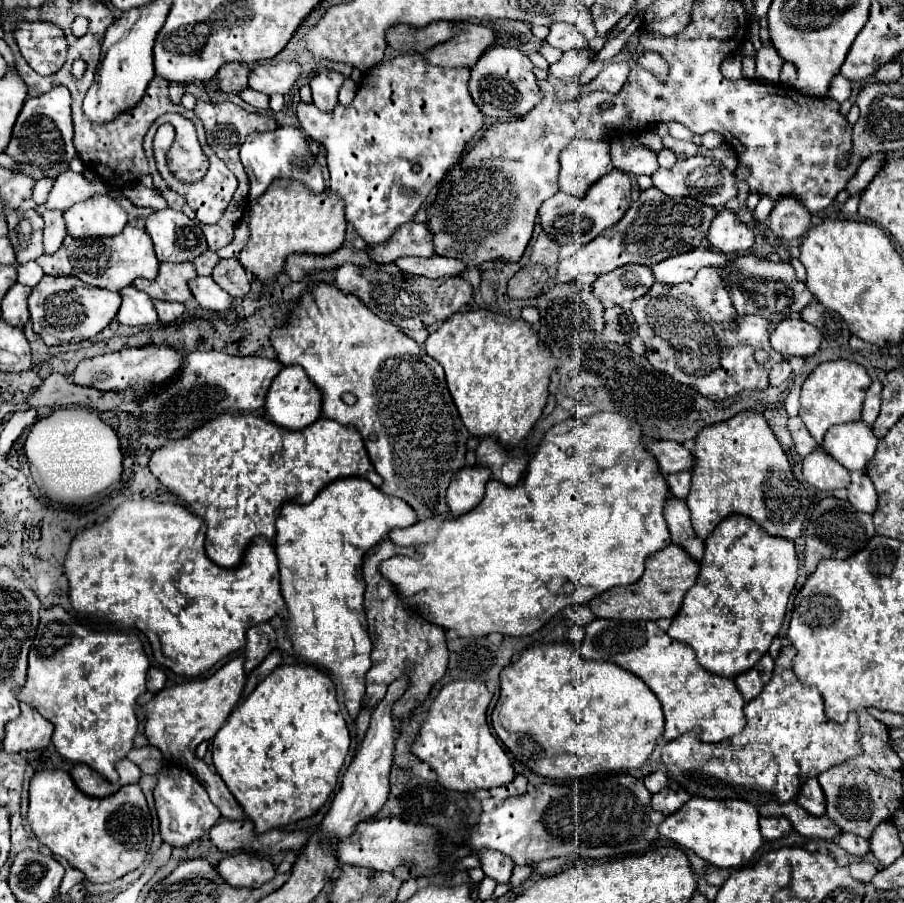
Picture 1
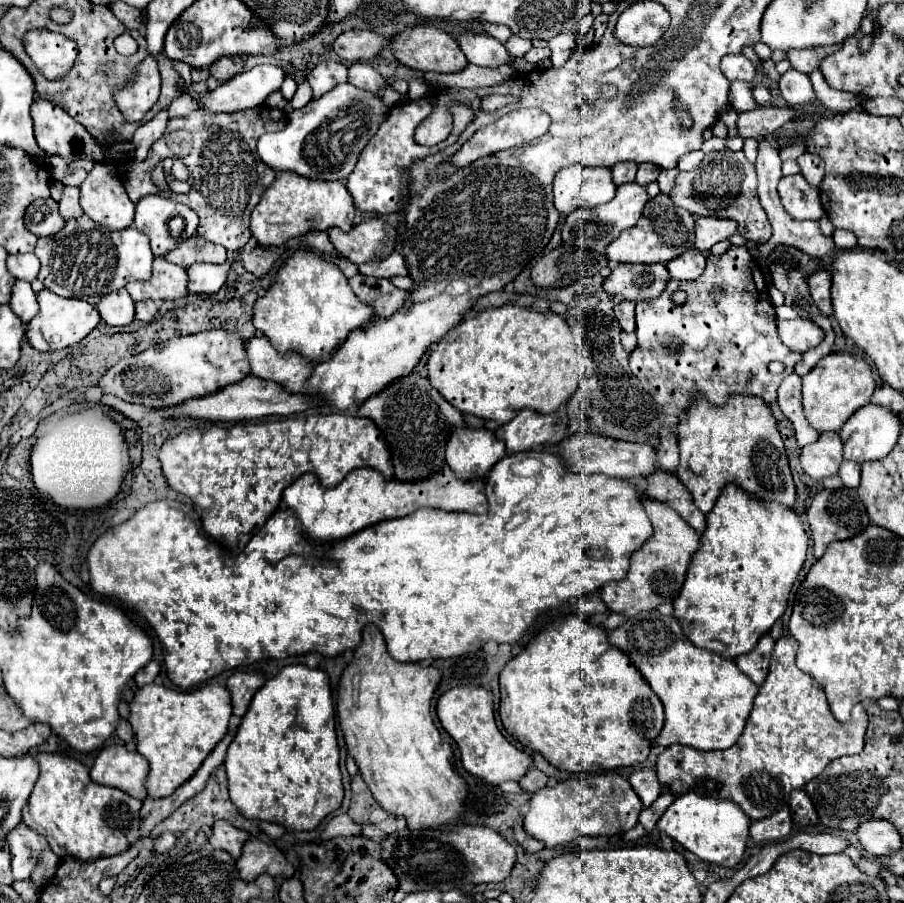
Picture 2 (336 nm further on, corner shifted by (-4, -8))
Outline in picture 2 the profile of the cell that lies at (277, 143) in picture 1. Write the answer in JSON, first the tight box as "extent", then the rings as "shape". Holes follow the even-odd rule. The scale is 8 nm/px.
{"extent":[256,83,388,181],"shape":[[[340,83],[320,99],[312,99],[306,107],[292,111],[286,129],[264,133],[256,149],[260,159],[274,171],[292,171],[306,179],[342,181],[352,173],[360,151],[376,133],[386,113],[388,107],[382,105],[380,95]],[[322,133],[326,133],[326,141],[322,141]]]}

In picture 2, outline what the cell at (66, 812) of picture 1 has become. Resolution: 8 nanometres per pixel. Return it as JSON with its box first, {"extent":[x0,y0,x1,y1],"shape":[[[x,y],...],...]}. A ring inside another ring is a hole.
{"extent":[22,753,142,861],"shape":[[[38,753],[36,763],[40,765],[40,777],[32,789],[26,809],[22,809],[22,819],[32,831],[46,837],[50,849],[60,859],[72,857],[78,861],[96,861],[102,857],[120,855],[140,839],[140,807],[142,807],[140,799],[132,799],[130,795],[114,787],[96,785],[94,781],[90,781],[88,769],[66,755]]]}

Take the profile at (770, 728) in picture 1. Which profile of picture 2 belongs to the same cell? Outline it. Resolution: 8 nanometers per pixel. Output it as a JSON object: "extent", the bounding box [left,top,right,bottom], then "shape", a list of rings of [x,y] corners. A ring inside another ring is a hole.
{"extent":[656,635,868,821],"shape":[[[784,635],[776,641],[770,661],[770,673],[754,699],[754,709],[746,721],[746,729],[734,747],[726,751],[698,751],[686,745],[670,745],[658,755],[656,761],[656,773],[660,783],[666,785],[674,795],[694,791],[700,797],[734,801],[752,821],[758,821],[770,817],[778,809],[784,809],[790,801],[790,793],[794,789],[802,789],[808,781],[818,777],[832,759],[862,753],[868,727],[868,715],[864,707],[858,705],[858,715],[852,715],[850,721],[836,721],[826,703],[822,687],[810,675],[796,667],[796,651],[798,643],[792,637]]]}

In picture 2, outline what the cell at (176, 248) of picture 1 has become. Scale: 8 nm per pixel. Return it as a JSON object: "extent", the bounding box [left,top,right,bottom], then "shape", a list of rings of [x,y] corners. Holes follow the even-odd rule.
{"extent":[134,195,198,257],"shape":[[[148,195],[140,199],[136,205],[134,225],[150,237],[154,257],[164,257],[170,249],[174,249],[180,241],[186,241],[196,235],[198,229],[198,215],[190,211],[190,207],[170,201],[160,195]],[[172,217],[184,219],[184,231],[180,237],[172,237],[168,229],[168,221]]]}

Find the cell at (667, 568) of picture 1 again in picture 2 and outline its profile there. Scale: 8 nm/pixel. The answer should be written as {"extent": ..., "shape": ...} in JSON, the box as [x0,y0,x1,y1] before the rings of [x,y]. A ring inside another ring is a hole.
{"extent":[600,499,700,617],"shape":[[[646,499],[644,505],[654,527],[652,541],[646,543],[642,549],[638,549],[638,553],[632,553],[626,581],[606,583],[600,589],[606,607],[612,613],[620,613],[624,617],[634,617],[642,611],[658,609],[662,603],[674,603],[684,585],[688,565],[700,547],[700,535],[694,533],[694,529],[690,529],[686,521],[682,521],[682,517],[674,513],[674,509],[664,507],[662,503],[650,499]]]}

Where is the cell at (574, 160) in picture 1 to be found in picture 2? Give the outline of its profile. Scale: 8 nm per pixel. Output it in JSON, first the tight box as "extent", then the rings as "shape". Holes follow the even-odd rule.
{"extent":[554,163,616,215],"shape":[[[580,163],[562,167],[554,179],[554,207],[568,215],[578,207],[592,209],[612,201],[616,185],[608,167],[584,167]]]}

